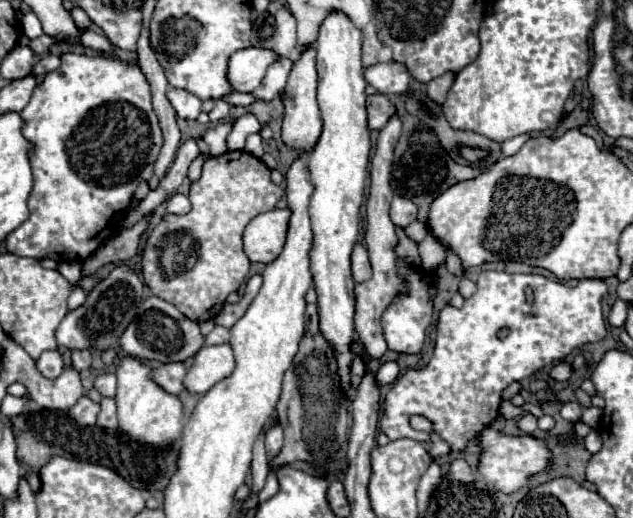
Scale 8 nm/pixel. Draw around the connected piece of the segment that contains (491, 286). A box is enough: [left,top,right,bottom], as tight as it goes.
[380,271,606,453]

